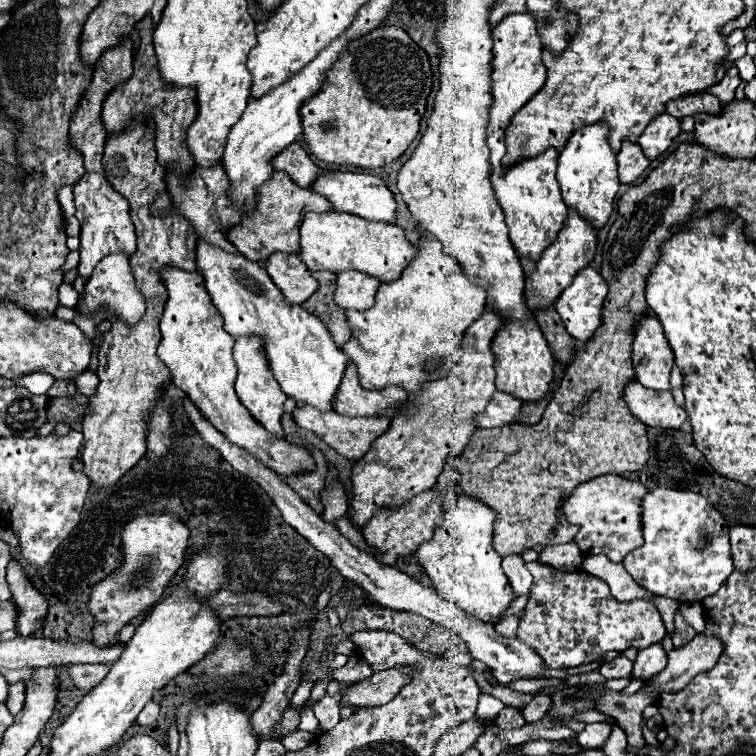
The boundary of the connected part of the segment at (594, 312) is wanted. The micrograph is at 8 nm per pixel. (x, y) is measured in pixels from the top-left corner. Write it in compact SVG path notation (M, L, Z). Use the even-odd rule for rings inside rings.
M594 268L580 270L572 284L556 300L556 312L560 314L566 332L578 340L588 342L596 328L602 324L602 304L608 294L608 284Z

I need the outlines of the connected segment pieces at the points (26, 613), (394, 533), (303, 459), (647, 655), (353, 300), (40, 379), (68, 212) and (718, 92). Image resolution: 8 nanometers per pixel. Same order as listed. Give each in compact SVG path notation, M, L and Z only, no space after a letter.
M10 560L6 580L12 590L12 600L16 602L16 606L20 606L18 632L20 636L32 636L40 628L38 620L46 616L48 602L44 594L32 584L32 580L26 576L24 568L16 560Z
M430 488L428 492L422 492L420 496L414 496L408 504L404 504L398 510L380 508L362 530L362 536L364 536L366 544L378 550L376 560L382 562L384 566L394 566L398 562L398 558L412 556L422 542L430 540L434 536L438 518L444 514L442 498L444 496L440 496L440 492Z
M166 266L164 270L160 270L160 276L168 290L168 302L160 320L162 342L158 346L158 356L168 366L174 386L178 386L198 406L208 422L230 442L248 450L256 460L268 464L280 476L314 468L312 456L306 448L294 446L286 438L272 436L268 430L264 430L264 426L256 424L250 412L240 404L234 392L234 338L228 336L228 332L222 328L222 316L212 304L200 272L186 272L174 266Z
M652 644L652 646L638 652L632 676L642 678L642 680L650 680L658 672L662 672L664 666L666 666L666 652L664 652L662 644Z
M344 270L336 278L334 300L344 310L370 310L380 280L356 270Z
M34 372L28 376L22 376L16 380L20 386L32 390L34 394L46 394L48 388L54 384L54 376L46 374L46 372Z
M62 186L58 190L58 202L62 206L62 212L66 218L74 216L74 196L72 196L72 186Z
M730 68L730 70L724 74L722 82L716 84L716 86L712 86L712 94L718 96L718 100L722 100L722 102L726 104L726 102L730 102L730 100L734 98L734 92L736 92L738 84L740 84L740 76L738 76L736 68Z

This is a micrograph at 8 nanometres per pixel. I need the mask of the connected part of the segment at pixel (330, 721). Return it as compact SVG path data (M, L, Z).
M324 696L320 702L312 704L312 710L320 724L320 734L332 730L340 722L340 696Z

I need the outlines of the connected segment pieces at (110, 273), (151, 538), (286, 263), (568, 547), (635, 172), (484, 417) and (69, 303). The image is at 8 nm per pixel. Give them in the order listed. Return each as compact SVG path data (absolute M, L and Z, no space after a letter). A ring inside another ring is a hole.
M114 252L104 256L98 266L94 268L92 276L88 278L86 286L84 286L84 294L76 306L76 310L82 316L92 316L96 314L100 308L110 308L114 312L116 318L120 318L124 324L128 324L130 328L134 328L140 318L146 312L146 304L144 304L144 296L140 294L136 280L132 276L132 268L130 268L130 256L126 256L124 252Z
M146 514L130 520L122 532L122 564L108 574L102 582L92 586L90 612L94 616L94 642L96 646L120 644L120 630L146 614L156 602L162 600L172 576L184 564L190 530L178 516L170 514Z
M276 252L264 262L264 268L290 304L306 302L318 288L298 254Z
M568 542L562 546L546 546L538 556L540 564L548 564L560 572L580 570L582 560L584 560L584 554L580 552L580 548L576 548L574 542Z
M622 144L622 150L616 156L620 184L636 182L642 172L650 166L650 160L640 152L638 144Z
M496 390L492 394L486 410L474 416L476 426L478 428L494 428L494 426L504 426L508 422L514 422L520 412L520 406L522 406L520 400Z
M64 282L64 284L60 286L60 304L62 304L62 306L74 308L76 302L78 302L78 298L80 298L80 294L74 290L74 286L72 286L70 282Z

